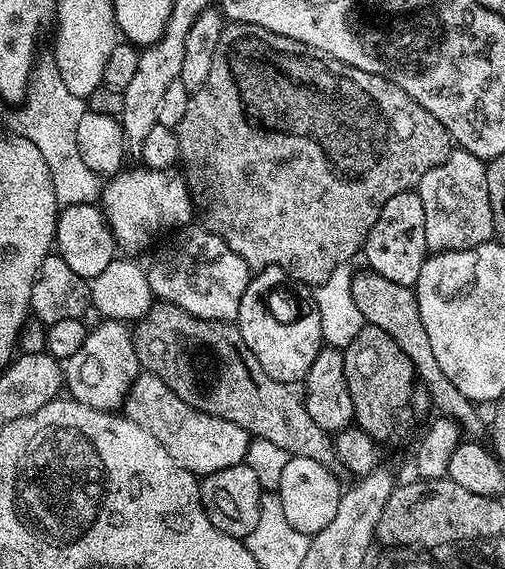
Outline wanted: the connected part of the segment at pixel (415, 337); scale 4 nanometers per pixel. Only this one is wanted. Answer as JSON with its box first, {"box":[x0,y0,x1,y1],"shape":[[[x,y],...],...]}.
{"box":[351,269,482,436],"shape":[[[362,269],[362,272],[359,270],[353,276],[351,293],[363,320],[371,327],[384,329],[384,333],[388,333],[388,337],[392,337],[392,341],[400,345],[404,357],[412,361],[415,376],[428,393],[431,408],[439,416],[454,419],[467,436],[480,436],[478,434],[482,431],[482,419],[478,416],[479,408],[464,393],[460,393],[460,390],[444,375],[435,354],[432,353],[431,342],[428,341],[427,330],[424,329],[424,322],[420,317],[415,288],[396,285],[396,281],[388,281],[388,277],[380,277],[380,273]]]}

